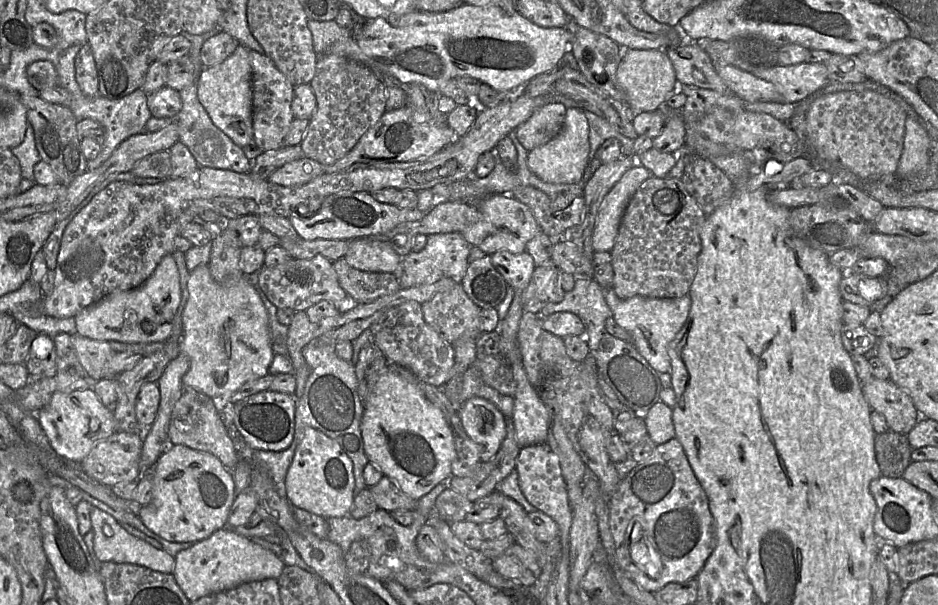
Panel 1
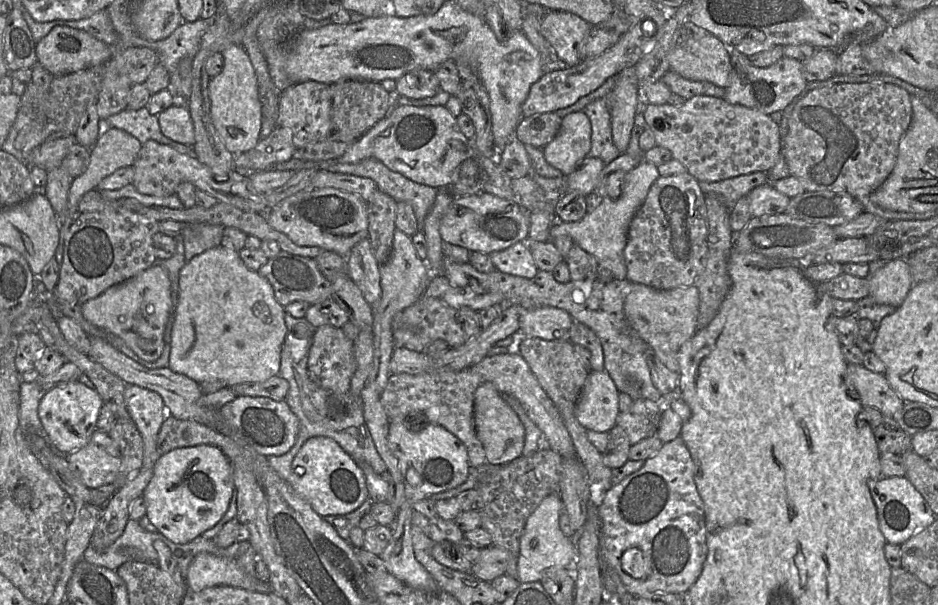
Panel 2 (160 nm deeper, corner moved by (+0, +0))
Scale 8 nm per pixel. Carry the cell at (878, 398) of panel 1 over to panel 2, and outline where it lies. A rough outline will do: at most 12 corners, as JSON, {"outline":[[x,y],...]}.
{"outline":[[848,363],[847,375],[864,407],[892,418],[905,401],[884,374]]}

